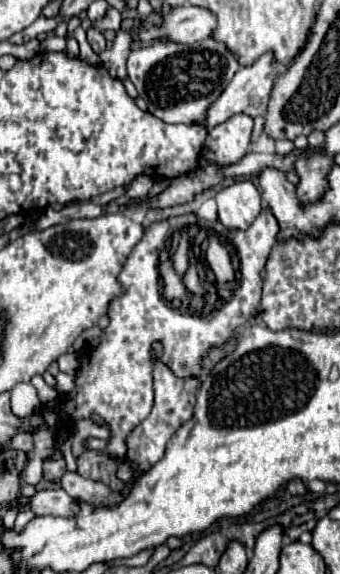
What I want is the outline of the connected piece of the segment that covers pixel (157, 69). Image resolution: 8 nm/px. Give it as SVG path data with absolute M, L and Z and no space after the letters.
M207 37L193 45L155 43L151 47L133 47L127 59L127 75L139 97L147 103L147 111L165 123L201 123L207 107L223 93L239 63L223 45Z

